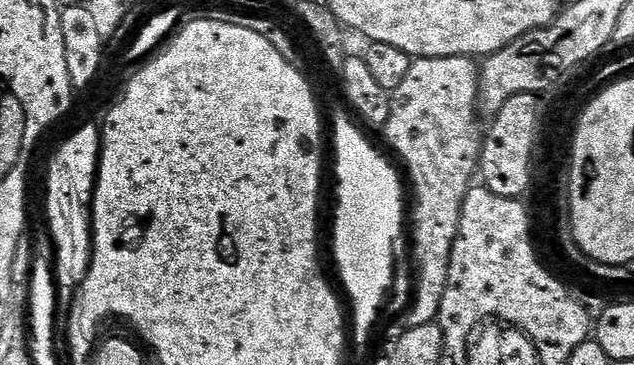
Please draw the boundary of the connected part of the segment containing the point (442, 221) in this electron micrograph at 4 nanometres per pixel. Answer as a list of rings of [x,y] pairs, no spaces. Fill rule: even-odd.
[[[472,58],[413,59],[404,84],[392,92],[392,105],[384,133],[391,148],[406,161],[410,182],[414,185],[414,198],[418,201],[418,207],[414,210],[414,266],[418,269],[418,291],[413,291],[412,305],[405,315],[407,327],[423,326],[437,319],[448,284],[448,268],[458,235],[460,212],[466,194],[478,174],[478,161],[482,159],[484,134],[481,129],[478,131],[478,114],[480,115],[480,66]]]

